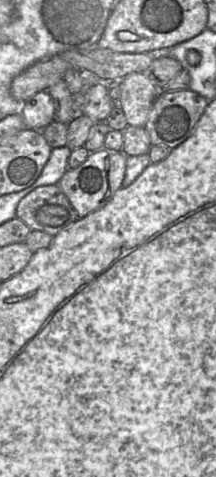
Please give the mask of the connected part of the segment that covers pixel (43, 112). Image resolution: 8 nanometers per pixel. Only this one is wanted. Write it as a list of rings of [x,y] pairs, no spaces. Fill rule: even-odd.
[[[40,91],[22,104],[21,116],[26,127],[42,131],[55,119],[54,101],[47,91]]]

